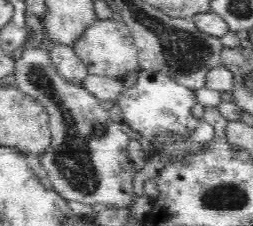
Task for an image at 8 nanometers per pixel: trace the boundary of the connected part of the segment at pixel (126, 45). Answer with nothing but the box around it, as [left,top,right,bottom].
[72,20,139,78]

